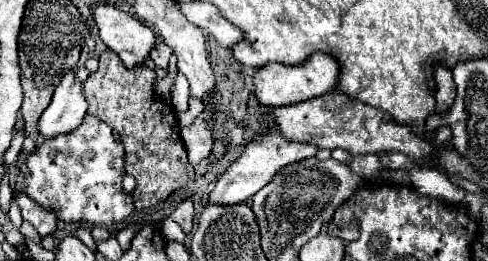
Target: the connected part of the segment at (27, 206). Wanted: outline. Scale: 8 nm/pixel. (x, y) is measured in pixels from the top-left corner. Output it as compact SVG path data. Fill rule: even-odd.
M16 196L16 202L22 210L22 218L36 228L40 238L46 238L50 232L56 230L58 218L54 216L54 212L46 212L46 208L38 208L38 204L34 204L34 200L30 200L28 196Z

